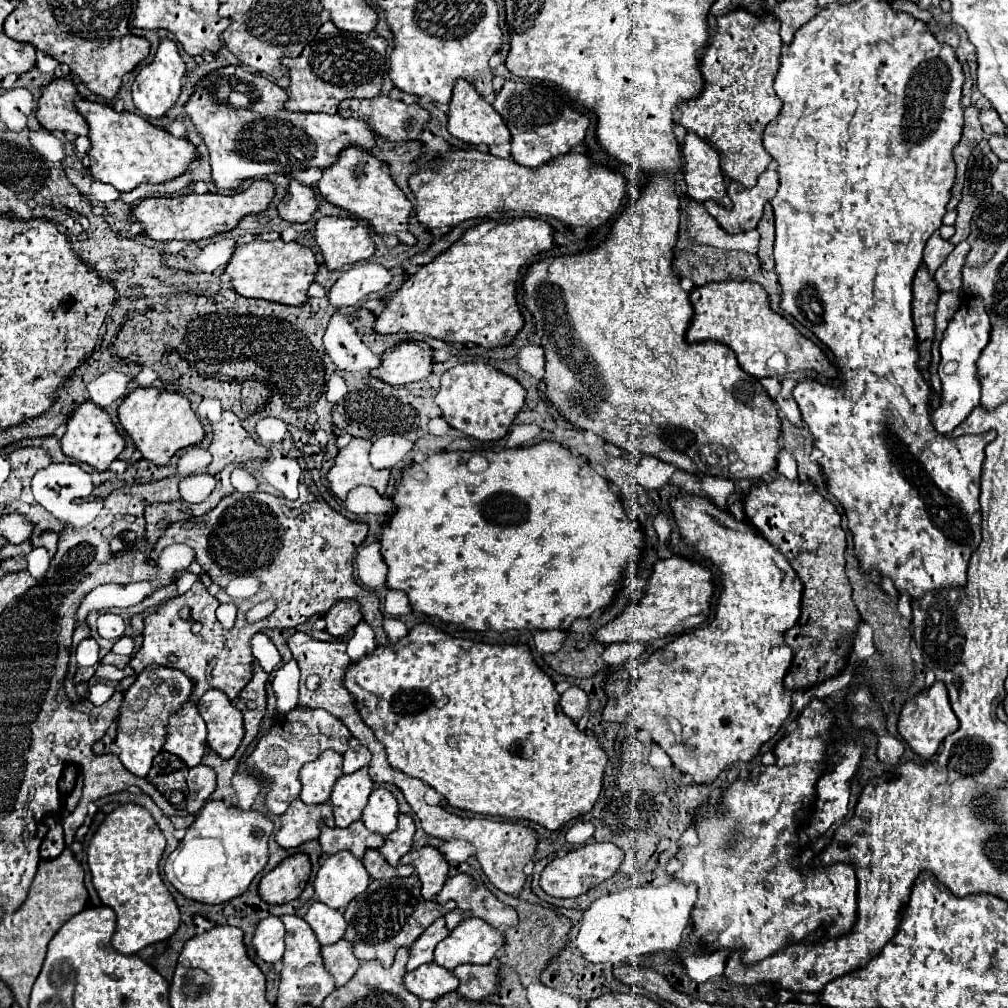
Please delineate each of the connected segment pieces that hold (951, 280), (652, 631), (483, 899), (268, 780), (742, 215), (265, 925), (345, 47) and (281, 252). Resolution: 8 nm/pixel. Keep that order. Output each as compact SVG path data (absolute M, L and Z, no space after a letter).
M964 240L954 248L954 252L948 256L948 260L936 270L934 280L942 292L962 288L962 266L964 266L968 252L970 252L970 244Z
M676 554L658 560L648 580L646 596L638 604L628 604L626 610L616 620L602 626L596 632L596 640L612 644L628 640L658 640L664 636L682 634L680 630L696 628L708 618L712 594L714 594L714 580L708 566Z
M468 874L448 878L442 892L436 896L436 902L444 904L448 900L454 900L458 904L462 916L482 918L500 932L518 924L518 914L514 908L502 904L484 884L478 884Z
M296 708L294 712L280 714L276 724L270 728L270 732L258 740L256 750L250 754L250 758L246 762L246 768L250 768L250 772L258 774L262 778L264 786L270 788L270 792L266 796L266 804L268 804L270 812L280 816L288 810L292 800L298 798L300 768L306 762L316 760L328 748L344 754L350 738L352 738L350 730L338 718L334 718L330 712L326 712L322 708L316 708L316 710Z
M772 162L766 172L758 178L754 188L744 188L738 182L730 182L728 196L732 200L732 208L724 208L720 204L704 204L706 212L718 220L718 224L728 234L746 232L750 228L756 228L758 220L762 218L764 204L774 198L778 188L778 174L776 164Z
M278 916L264 918L254 932L254 948L264 962L278 962L284 956L284 924Z
M332 22L322 24L316 38L298 58L284 60L284 66L290 68L288 102L284 108L292 112L340 114L338 106L344 98L376 98L382 90L382 80L388 70L386 48L388 42L376 32L350 34L338 30Z
M254 238L250 244L236 246L236 252L226 268L232 288L246 298L266 298L278 304L302 306L308 300L308 286L314 282L318 264L314 252L298 242L264 242Z

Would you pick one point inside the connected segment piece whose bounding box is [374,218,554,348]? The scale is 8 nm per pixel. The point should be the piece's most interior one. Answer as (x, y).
(468, 294)

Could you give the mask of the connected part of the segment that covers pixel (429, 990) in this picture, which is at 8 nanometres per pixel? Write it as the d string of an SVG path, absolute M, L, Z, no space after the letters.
M436 962L422 964L420 968L404 976L406 990L410 990L422 1000L438 1000L444 994L454 992L458 984L460 984L458 978L450 970L438 966Z

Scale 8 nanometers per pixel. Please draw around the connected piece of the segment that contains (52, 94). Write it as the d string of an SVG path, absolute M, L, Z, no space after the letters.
M54 80L42 90L42 98L38 102L36 118L38 122L54 132L72 132L76 136L88 136L90 128L86 126L86 120L76 110L74 98L78 96L78 90L74 82L70 80Z

